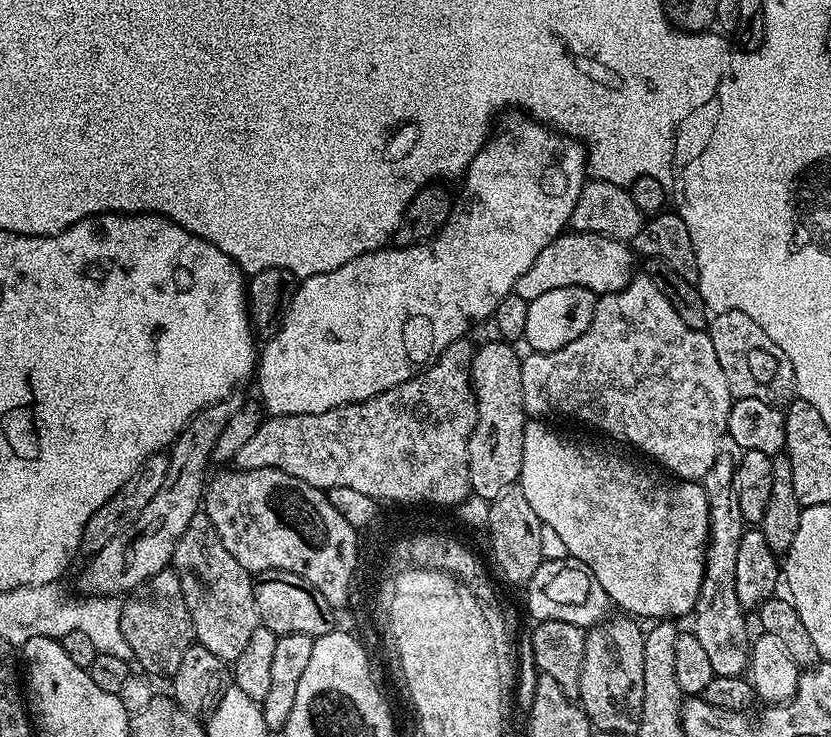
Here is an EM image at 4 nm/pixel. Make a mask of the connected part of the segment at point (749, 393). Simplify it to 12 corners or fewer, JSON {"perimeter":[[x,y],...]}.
{"perimeter":[[748,314],[708,333],[733,399],[778,404],[792,363]]}

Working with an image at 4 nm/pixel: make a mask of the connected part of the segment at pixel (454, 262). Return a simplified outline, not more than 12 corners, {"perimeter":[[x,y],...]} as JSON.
{"perimeter":[[498,124],[444,229],[299,281],[269,417],[414,378],[569,227],[579,140]]}

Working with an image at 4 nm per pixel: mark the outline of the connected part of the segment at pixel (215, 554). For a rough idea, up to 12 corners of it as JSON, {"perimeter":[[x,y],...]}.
{"perimeter":[[203,510],[170,567],[195,643],[236,660],[261,627],[254,580]]}

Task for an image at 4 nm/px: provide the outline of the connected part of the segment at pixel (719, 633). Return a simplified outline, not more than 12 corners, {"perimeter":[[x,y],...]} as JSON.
{"perimeter":[[724,435],[702,481],[708,551],[690,630],[716,675],[745,675],[748,620],[734,572],[746,525],[744,448]]}

